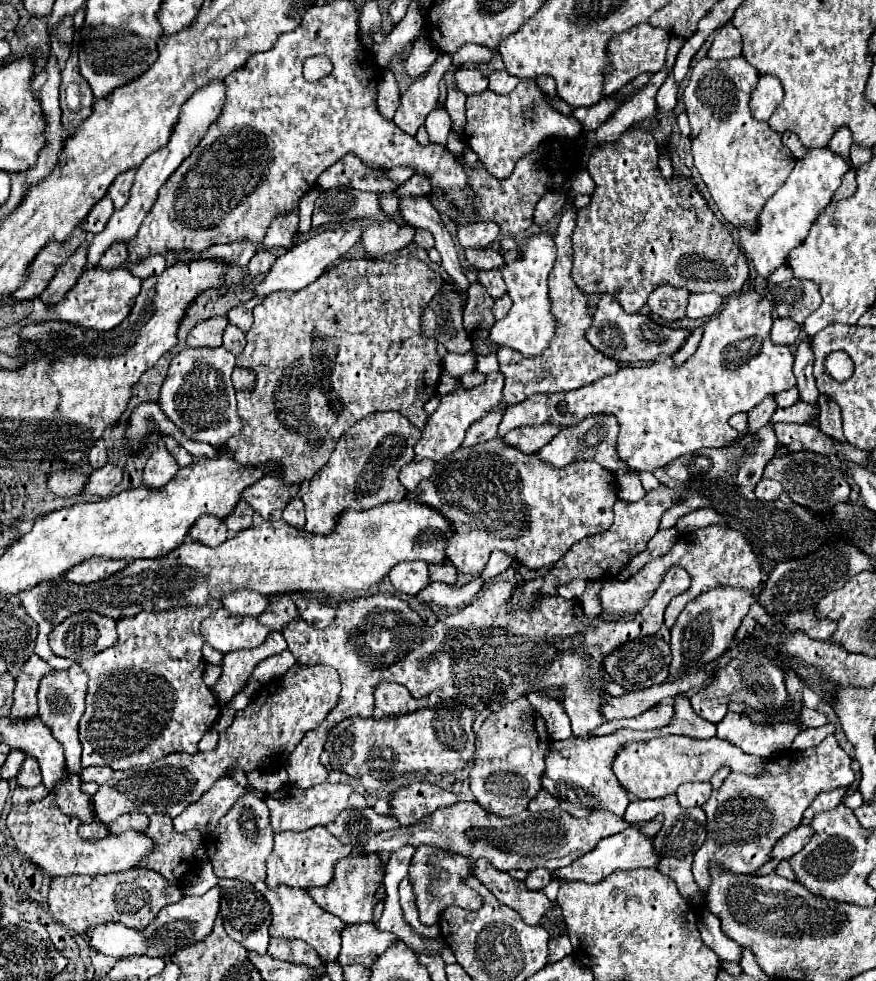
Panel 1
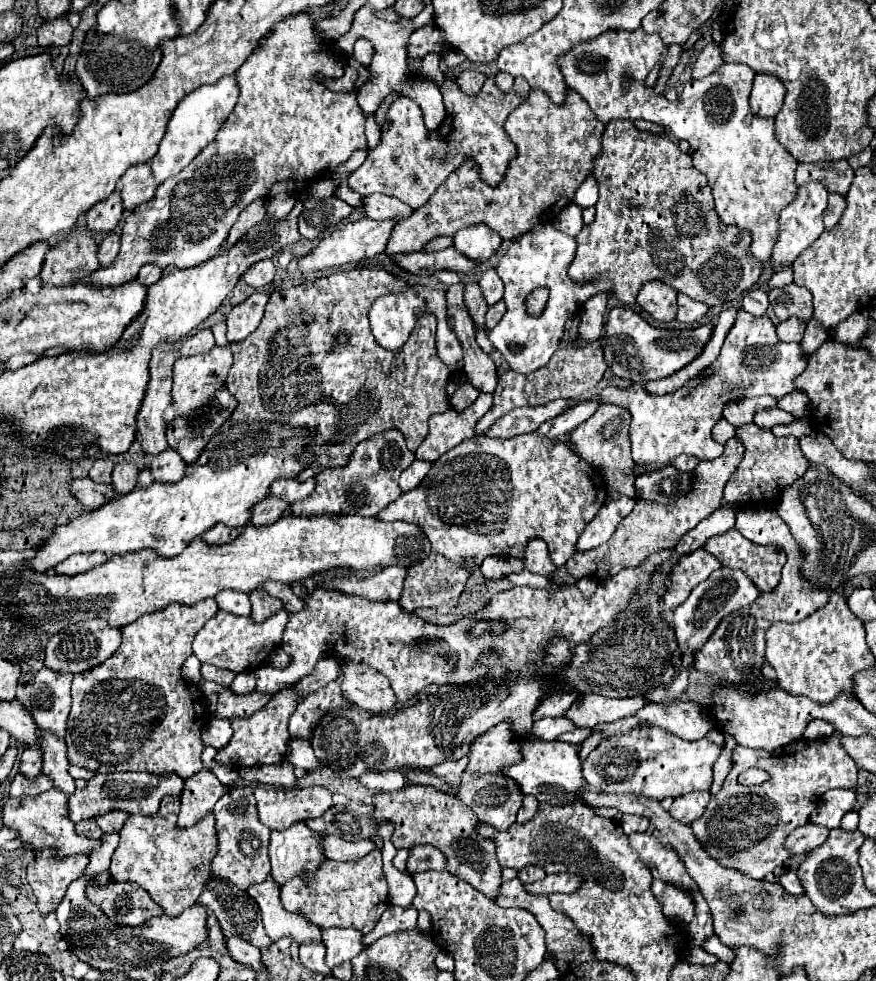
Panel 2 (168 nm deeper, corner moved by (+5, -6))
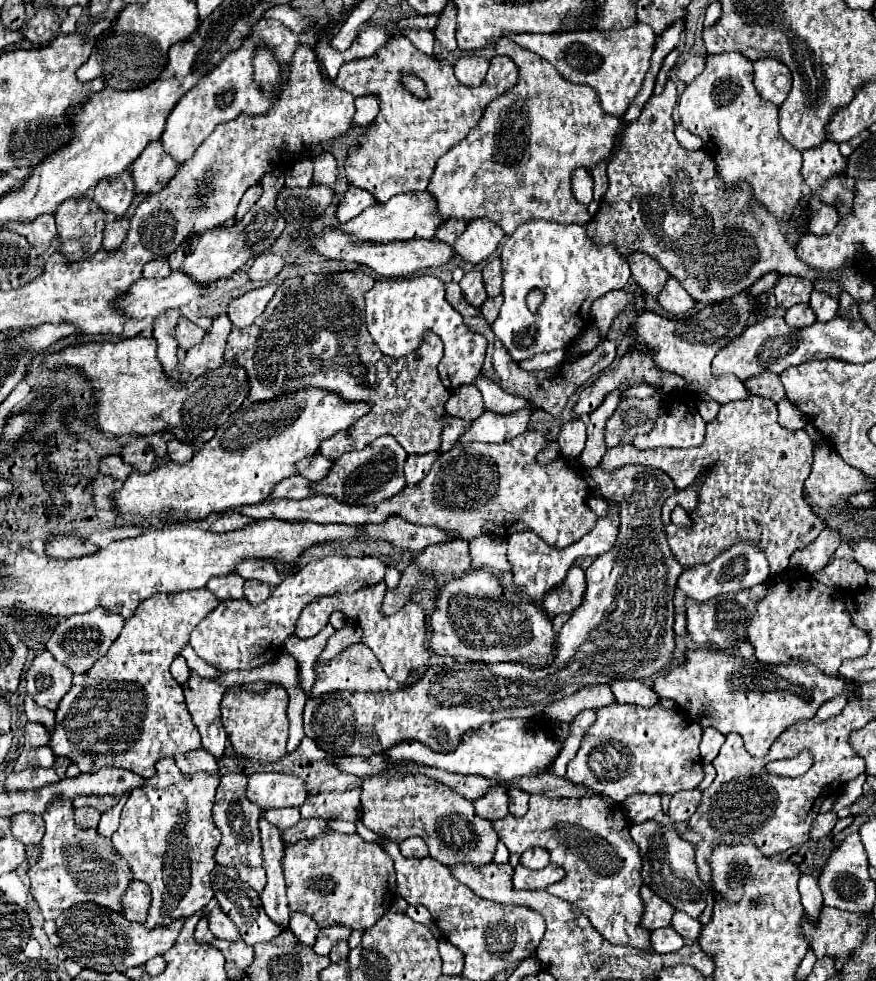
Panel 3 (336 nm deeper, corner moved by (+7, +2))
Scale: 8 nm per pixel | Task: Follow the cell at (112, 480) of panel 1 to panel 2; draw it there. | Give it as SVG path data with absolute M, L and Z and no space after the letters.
M120 462L114 466L112 472L112 488L114 488L114 496L122 496L128 494L134 486L136 486L136 478L138 478L138 466L132 462Z

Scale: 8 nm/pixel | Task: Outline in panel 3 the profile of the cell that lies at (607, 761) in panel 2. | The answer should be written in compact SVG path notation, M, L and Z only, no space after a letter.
M634 704L596 708L596 720L584 734L576 756L568 762L564 778L594 794L610 796L616 802L624 802L636 792L676 794L680 790L692 790L704 778L698 752L700 738L702 728L678 708L664 708L660 704L652 708Z

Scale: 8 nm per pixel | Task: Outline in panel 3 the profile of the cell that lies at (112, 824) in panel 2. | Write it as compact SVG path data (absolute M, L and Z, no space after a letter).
M106 794L106 796L76 796L76 798L72 798L74 808L92 806L92 808L96 808L96 810L100 810L100 812L110 810L116 802L118 802L118 798L116 798L116 796L110 796L110 794Z

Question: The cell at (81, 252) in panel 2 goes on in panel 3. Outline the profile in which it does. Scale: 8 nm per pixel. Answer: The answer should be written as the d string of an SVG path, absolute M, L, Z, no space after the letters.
M68 198L56 210L58 246L68 260L80 260L102 248L104 210L88 198Z

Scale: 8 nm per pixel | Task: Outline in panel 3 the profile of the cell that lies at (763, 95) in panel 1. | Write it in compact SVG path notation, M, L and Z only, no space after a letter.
M762 58L754 62L754 86L764 100L780 106L790 92L792 74L780 60Z

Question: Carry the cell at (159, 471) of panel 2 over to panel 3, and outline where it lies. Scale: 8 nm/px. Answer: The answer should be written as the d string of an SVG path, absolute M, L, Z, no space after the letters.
M176 438L168 442L168 458L170 458L170 462L184 464L184 462L188 462L192 456L194 456L194 448L192 448L190 444L184 444L184 442L176 440Z

